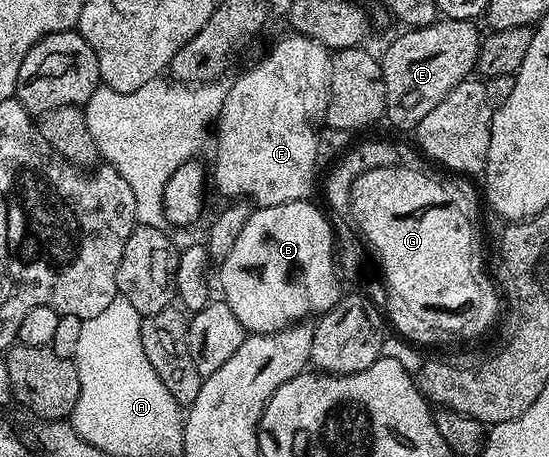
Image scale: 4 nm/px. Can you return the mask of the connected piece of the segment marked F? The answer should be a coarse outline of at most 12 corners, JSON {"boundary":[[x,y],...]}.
{"boundary":[[299,33],[232,79],[218,188],[306,201],[331,51]]}

